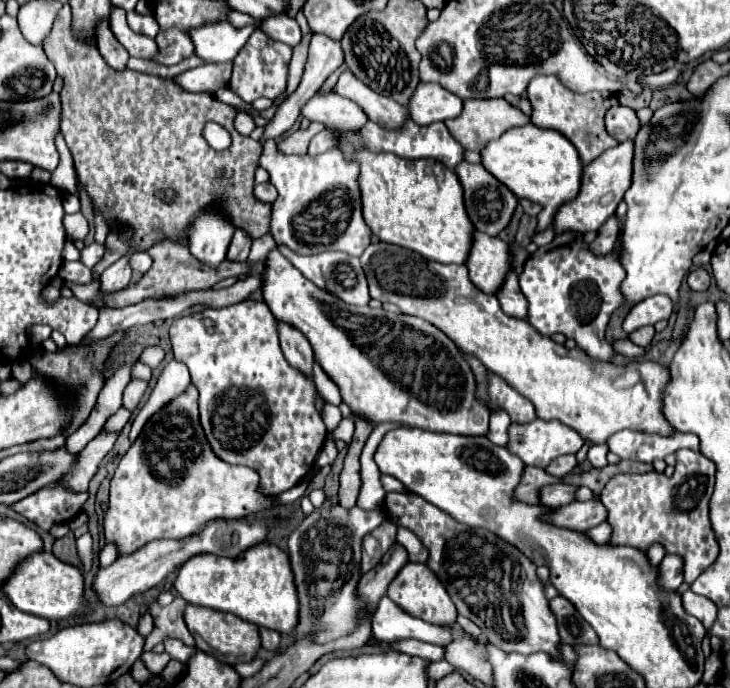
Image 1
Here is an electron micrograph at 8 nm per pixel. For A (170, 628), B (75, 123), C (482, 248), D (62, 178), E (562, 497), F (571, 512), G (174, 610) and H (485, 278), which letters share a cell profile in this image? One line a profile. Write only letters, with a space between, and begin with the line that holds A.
A G
B
C H
D
E
F

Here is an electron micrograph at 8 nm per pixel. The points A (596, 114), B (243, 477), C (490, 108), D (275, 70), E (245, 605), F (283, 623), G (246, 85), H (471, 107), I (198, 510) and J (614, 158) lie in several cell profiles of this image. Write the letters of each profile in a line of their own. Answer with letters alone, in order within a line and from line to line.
A
B I
C H
D G
E F
J

